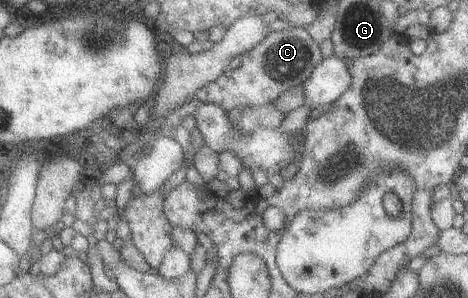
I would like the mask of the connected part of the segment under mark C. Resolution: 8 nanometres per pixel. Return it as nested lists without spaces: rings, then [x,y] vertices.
[[[306,27],[271,31],[259,44],[241,55],[241,64],[237,68],[229,68],[217,82],[197,91],[195,97],[204,103],[217,104],[228,113],[235,107],[265,106],[286,90],[302,86],[322,58],[318,40],[308,33]]]

